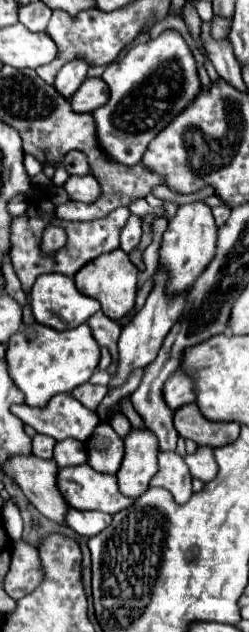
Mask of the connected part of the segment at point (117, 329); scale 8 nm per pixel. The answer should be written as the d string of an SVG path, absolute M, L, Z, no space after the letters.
M101 310L97 314L93 314L87 320L87 324L89 324L95 340L99 342L99 346L105 346L111 352L112 363L107 369L107 372L113 377L117 370L118 340L119 334L121 334L121 326L115 320L107 318Z

